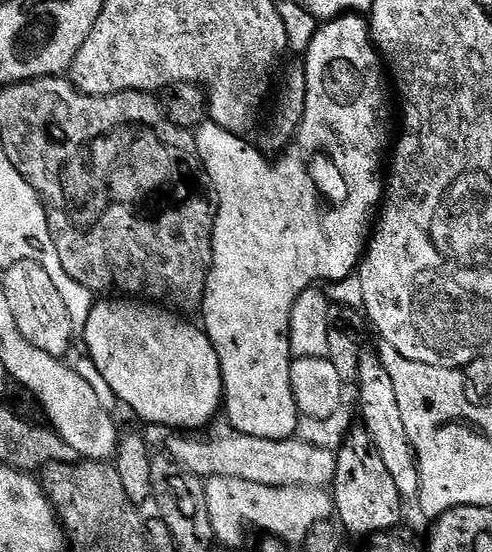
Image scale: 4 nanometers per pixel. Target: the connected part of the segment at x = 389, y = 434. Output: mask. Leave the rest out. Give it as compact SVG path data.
M368 351L361 352L359 359L359 373L356 380L358 387L358 399L360 401L360 413L362 415L362 427L367 431L368 438L375 445L375 449L382 456L382 463L390 475L393 476L394 485L398 489L403 500L415 500L419 493L419 469L417 467L416 454L406 435L406 427L403 426L402 413L399 410L394 385L387 374L379 356Z

